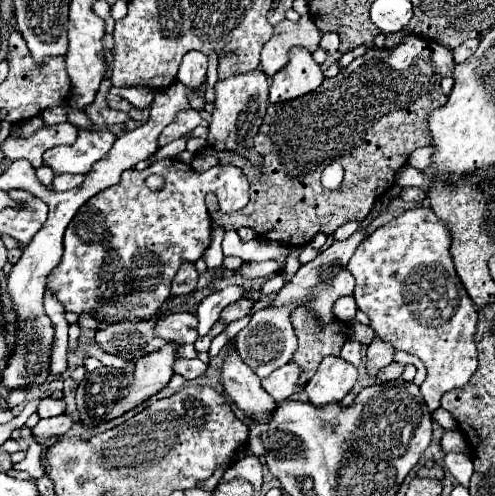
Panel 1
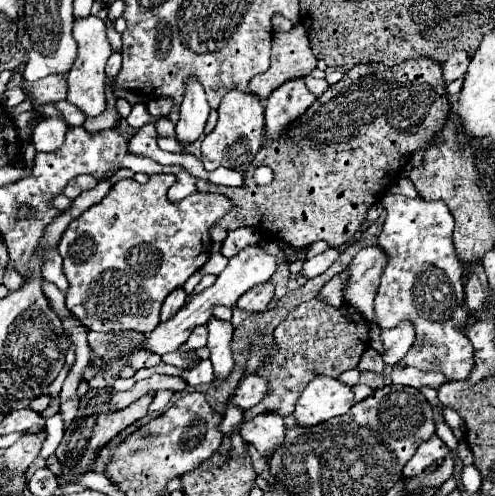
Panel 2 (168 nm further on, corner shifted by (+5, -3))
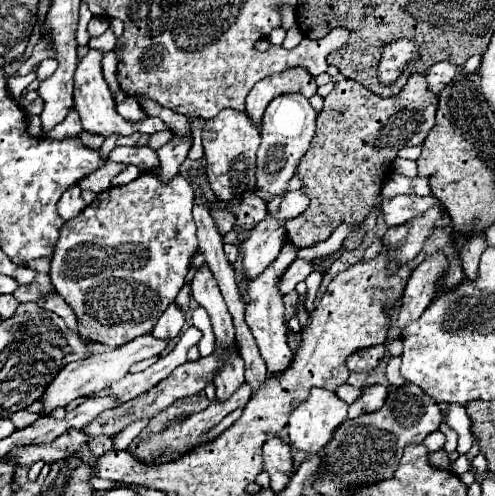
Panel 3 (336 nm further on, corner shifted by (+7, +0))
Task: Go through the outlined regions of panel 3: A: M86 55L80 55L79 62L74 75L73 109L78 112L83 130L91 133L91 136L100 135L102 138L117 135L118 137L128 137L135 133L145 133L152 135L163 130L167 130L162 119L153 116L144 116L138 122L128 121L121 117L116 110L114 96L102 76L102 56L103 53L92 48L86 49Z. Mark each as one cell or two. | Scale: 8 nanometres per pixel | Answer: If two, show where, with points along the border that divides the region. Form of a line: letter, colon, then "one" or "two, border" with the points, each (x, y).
A: one

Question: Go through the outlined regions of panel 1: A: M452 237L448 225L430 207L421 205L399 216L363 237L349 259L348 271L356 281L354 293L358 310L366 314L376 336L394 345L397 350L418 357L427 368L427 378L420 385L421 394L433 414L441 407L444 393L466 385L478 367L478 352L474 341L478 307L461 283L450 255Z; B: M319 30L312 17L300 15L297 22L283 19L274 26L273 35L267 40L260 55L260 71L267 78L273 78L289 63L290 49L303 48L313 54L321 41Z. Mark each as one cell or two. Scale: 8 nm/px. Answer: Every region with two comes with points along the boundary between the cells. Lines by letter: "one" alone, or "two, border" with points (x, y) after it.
A: one
B: one

